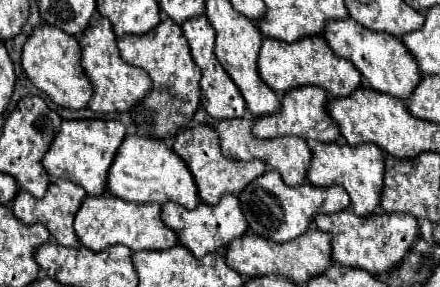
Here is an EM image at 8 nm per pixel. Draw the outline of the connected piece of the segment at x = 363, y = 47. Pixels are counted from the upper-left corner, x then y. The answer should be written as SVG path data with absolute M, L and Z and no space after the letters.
M351 17L345 21L329 21L323 31L323 37L327 39L329 47L333 47L333 53L353 61L353 65L363 73L365 81L377 91L389 93L405 101L415 91L415 87L421 83L419 63L411 55L411 51L401 43L399 37L393 37L389 33L379 33L373 29L365 29L361 23L351 21Z

